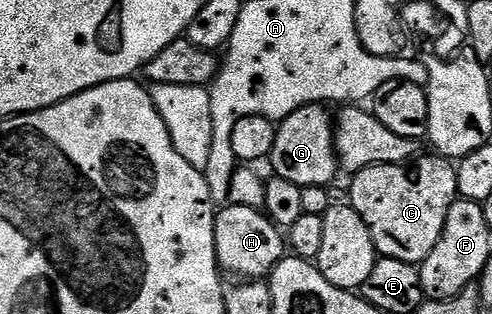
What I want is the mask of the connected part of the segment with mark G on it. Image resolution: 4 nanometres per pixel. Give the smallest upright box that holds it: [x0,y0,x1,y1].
[269,104,337,186]

